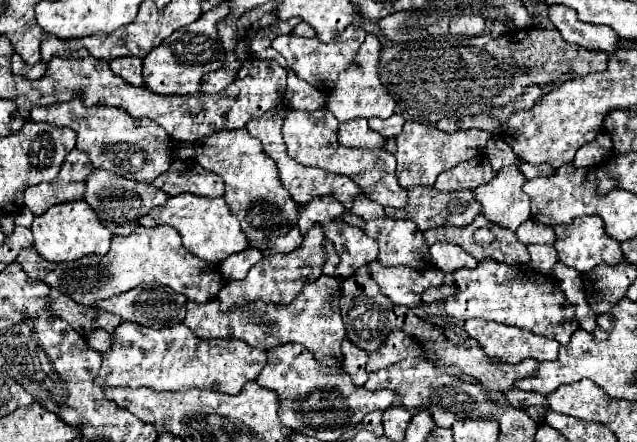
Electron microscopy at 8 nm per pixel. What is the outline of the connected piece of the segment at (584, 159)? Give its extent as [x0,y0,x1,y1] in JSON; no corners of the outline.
[574,133,612,169]

